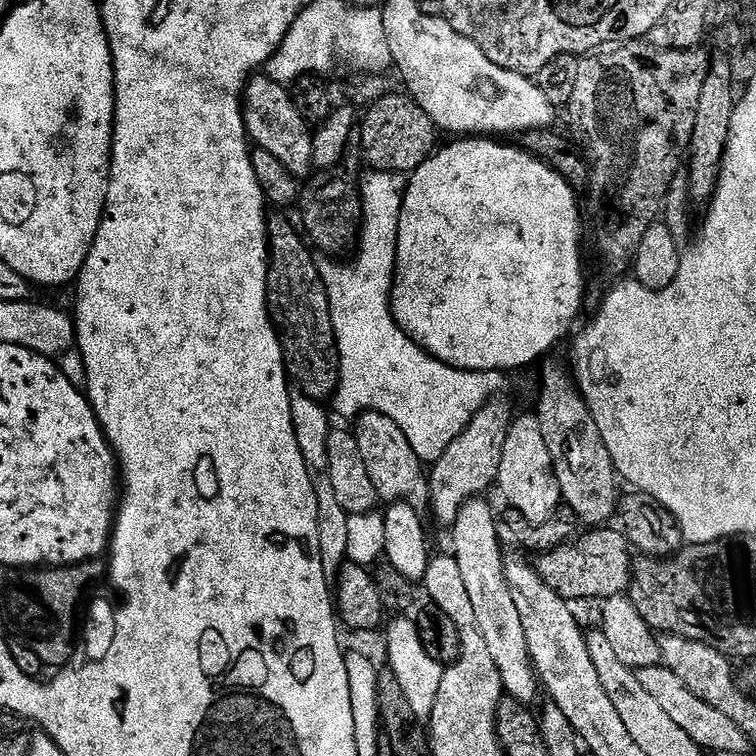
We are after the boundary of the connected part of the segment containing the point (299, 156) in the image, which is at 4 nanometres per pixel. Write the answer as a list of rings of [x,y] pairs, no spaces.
[[[256,74],[244,89],[243,101],[243,120],[249,139],[257,147],[274,154],[278,162],[282,162],[297,179],[309,177],[313,171],[314,132],[308,121],[302,118],[301,112],[297,110],[291,91],[285,85],[269,79],[266,74]]]

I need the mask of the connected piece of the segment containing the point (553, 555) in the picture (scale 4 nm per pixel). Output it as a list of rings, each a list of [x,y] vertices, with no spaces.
[[[596,526],[585,532],[588,533],[584,537],[581,535],[554,550],[539,553],[534,560],[536,573],[550,590],[569,602],[603,602],[612,596],[625,595],[632,583],[634,552],[623,531],[616,526]]]

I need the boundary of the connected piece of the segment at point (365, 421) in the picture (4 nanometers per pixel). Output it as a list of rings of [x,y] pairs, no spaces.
[[[365,410],[360,413],[355,424],[358,451],[362,453],[370,482],[374,482],[377,497],[384,502],[403,502],[417,510],[427,509],[429,473],[426,464],[418,458],[418,454],[414,454],[414,446],[410,446],[410,438],[402,434],[398,422],[394,422],[394,418],[386,418],[386,414]]]

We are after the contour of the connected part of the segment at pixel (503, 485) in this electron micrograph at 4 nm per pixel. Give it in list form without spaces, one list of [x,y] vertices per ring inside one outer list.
[[[534,414],[517,415],[513,419],[510,430],[506,434],[503,447],[502,464],[498,469],[496,484],[504,495],[504,504],[518,510],[522,518],[530,523],[546,522],[551,516],[557,515],[561,507],[560,487],[554,474],[554,466],[550,462],[550,450],[546,447],[546,438],[542,438],[542,429]]]

